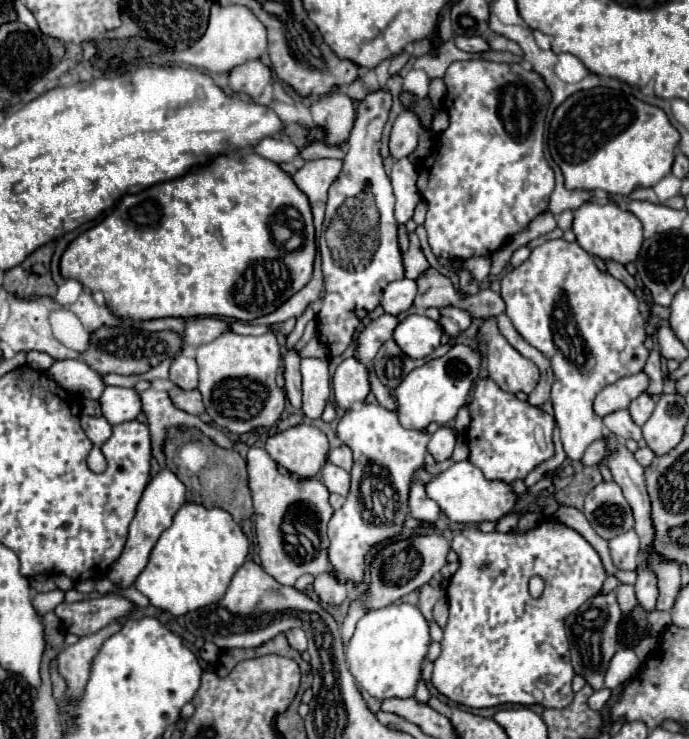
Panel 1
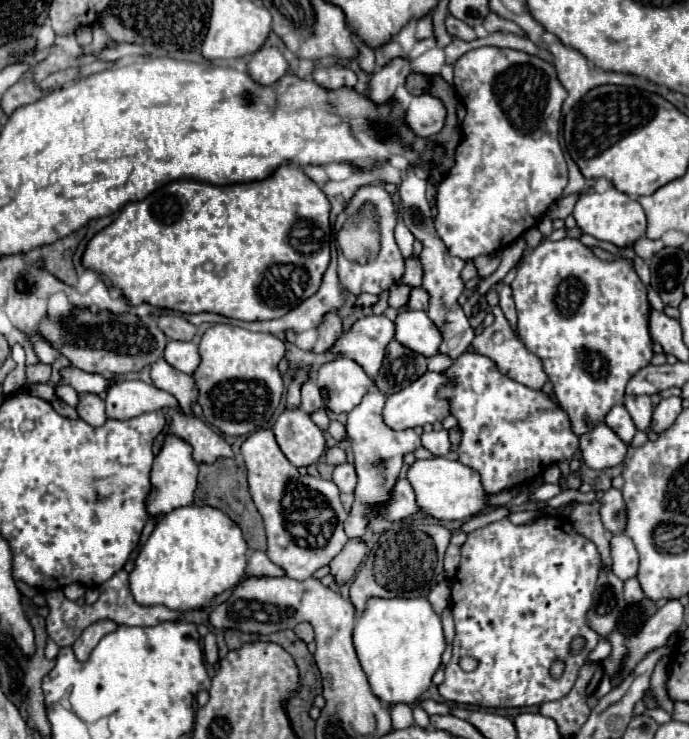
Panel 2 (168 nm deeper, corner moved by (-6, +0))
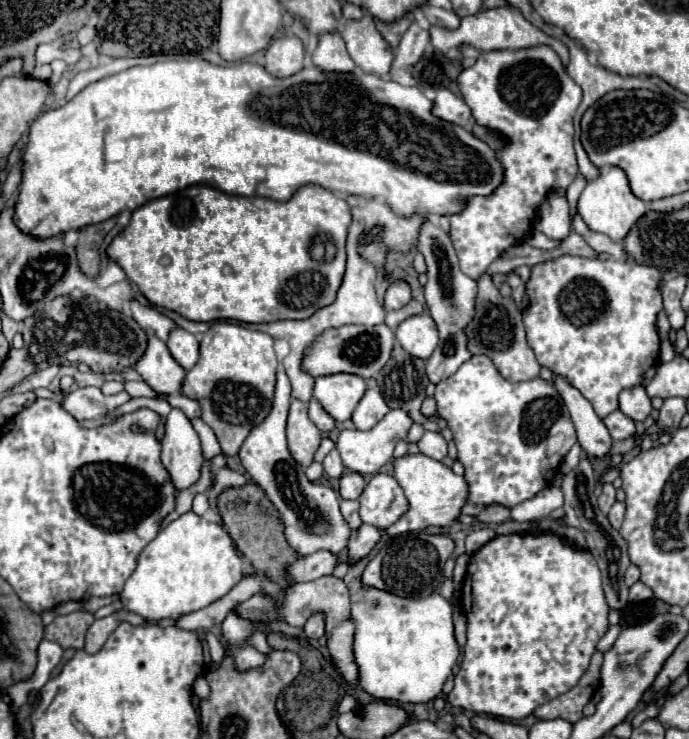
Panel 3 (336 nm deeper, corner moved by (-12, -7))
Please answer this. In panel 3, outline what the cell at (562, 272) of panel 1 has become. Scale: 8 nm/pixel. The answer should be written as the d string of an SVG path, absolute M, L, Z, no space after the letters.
M558 257L556 261L548 261L542 265L536 265L532 271L532 279L526 283L526 295L530 297L530 283L532 283L532 311L528 309L524 315L524 325L526 325L526 333L528 333L528 343L536 353L536 359L540 365L548 367L552 373L560 371L560 375L568 375L568 381L580 389L580 393L592 403L594 411L598 413L598 417L606 417L608 413L618 409L618 393L626 387L634 387L642 383L642 377L646 373L646 369L650 369L652 365L658 363L658 351L660 351L660 339L658 339L658 331L656 331L656 315L658 311L662 311L662 275L656 267L646 267L646 265L638 265L632 261L614 261L614 259L584 259L584 257Z

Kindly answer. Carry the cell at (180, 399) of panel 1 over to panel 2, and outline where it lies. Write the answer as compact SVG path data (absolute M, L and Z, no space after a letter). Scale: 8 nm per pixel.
M160 358L152 366L150 378L152 378L154 386L158 386L160 390L172 394L178 400L178 404L180 404L184 414L192 414L192 406L198 400L198 388L194 384L192 376L174 370L166 360Z

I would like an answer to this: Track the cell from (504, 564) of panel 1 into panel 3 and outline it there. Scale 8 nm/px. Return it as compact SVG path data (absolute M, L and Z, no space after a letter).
M554 533L498 535L480 547L468 563L462 607L468 623L468 643L448 701L454 707L504 719L524 719L536 707L570 691L588 669L596 643L608 629L608 603L594 555L586 549L568 547Z

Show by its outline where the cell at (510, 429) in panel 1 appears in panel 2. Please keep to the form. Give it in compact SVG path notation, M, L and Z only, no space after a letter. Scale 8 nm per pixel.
M466 352L452 362L446 374L454 378L456 384L452 388L442 388L438 394L444 398L450 398L450 410L460 422L462 442L458 450L458 460L474 468L476 472L480 472L482 486L488 494L498 494L502 490L528 484L538 474L542 474L548 466L570 460L580 448L578 436L570 432L570 422L566 412L556 402L552 402L542 390L526 388L510 380L502 372L498 372L496 364L490 358L474 354L474 352Z

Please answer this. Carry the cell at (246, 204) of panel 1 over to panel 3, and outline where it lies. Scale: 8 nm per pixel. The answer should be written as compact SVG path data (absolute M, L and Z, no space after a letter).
M192 185L182 191L176 191L174 195L152 199L138 207L132 213L130 225L114 237L114 241L108 247L108 257L112 257L120 267L126 271L128 279L138 285L138 289L144 293L144 297L156 305L164 307L170 311L180 313L182 317L190 321L218 321L218 319L234 319L242 323L270 323L270 321L280 321L280 319L308 319L312 317L318 309L330 305L336 299L336 293L342 285L344 279L344 269L346 269L346 235L348 227L352 223L352 213L348 203L338 197L336 193L322 189L318 185L304 185L296 195L286 201L272 201L266 197L240 197L240 195L228 195L222 193L214 187L208 185Z

